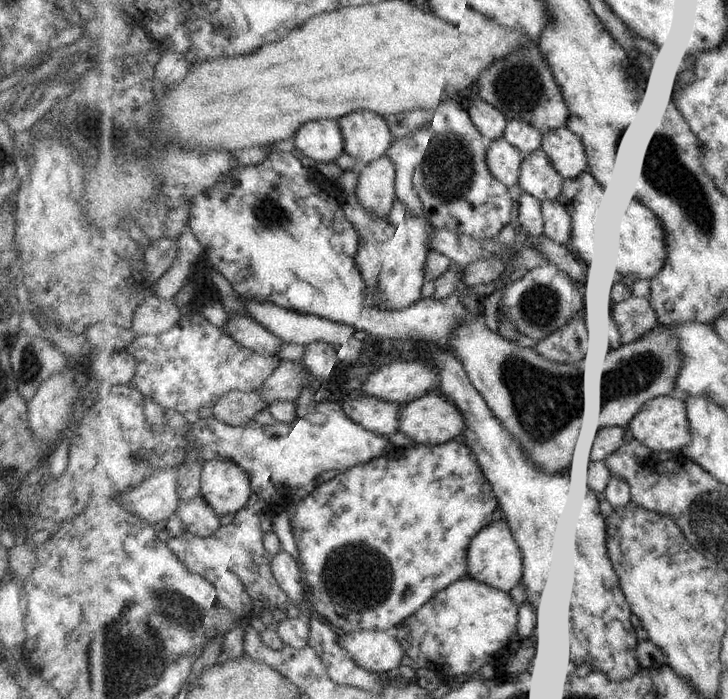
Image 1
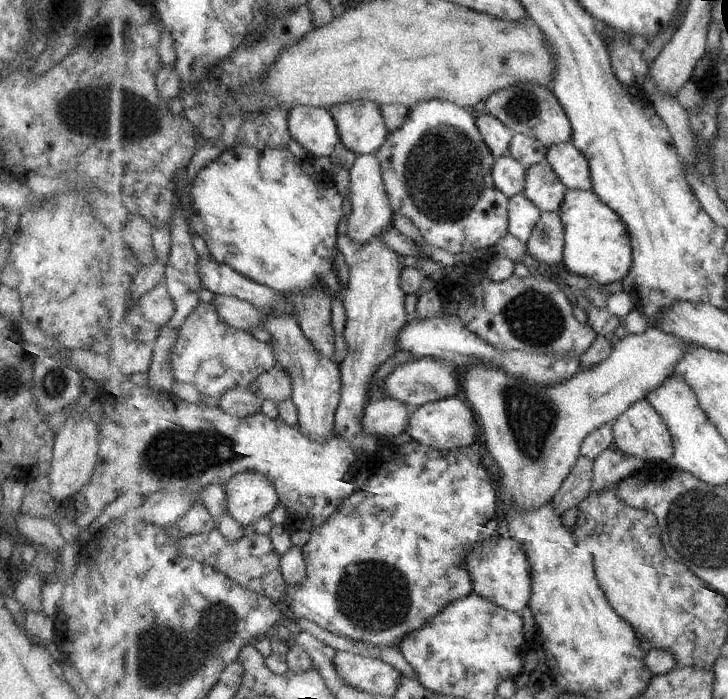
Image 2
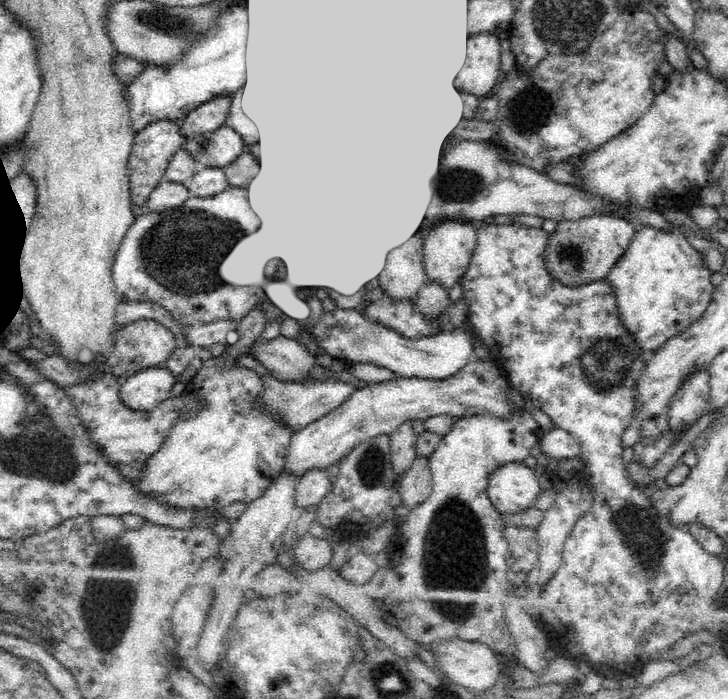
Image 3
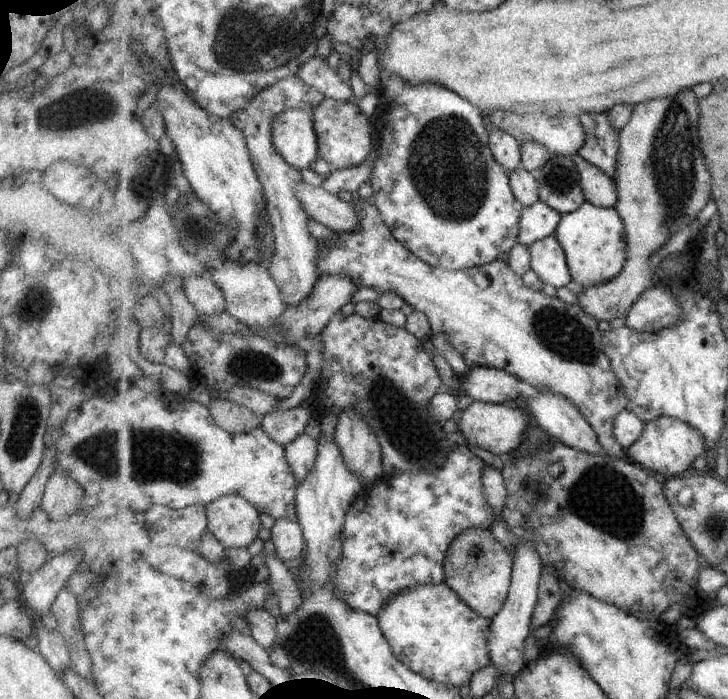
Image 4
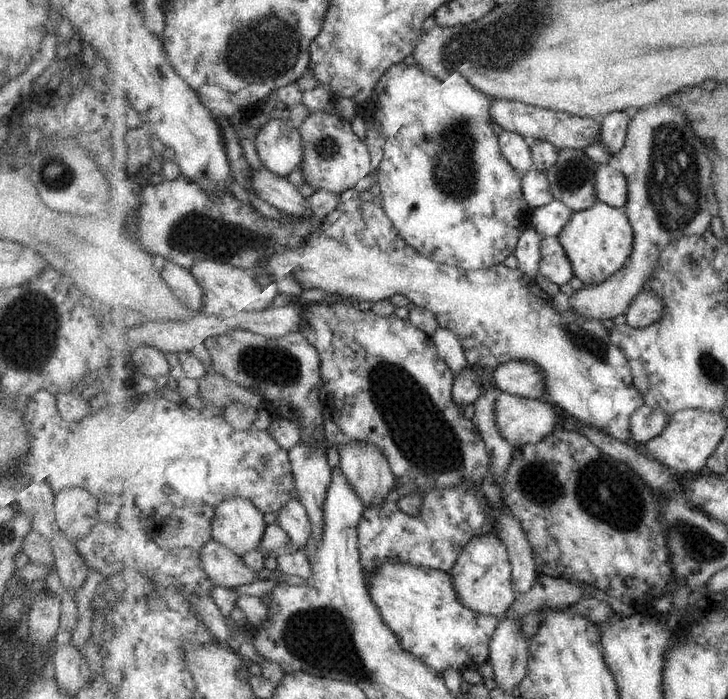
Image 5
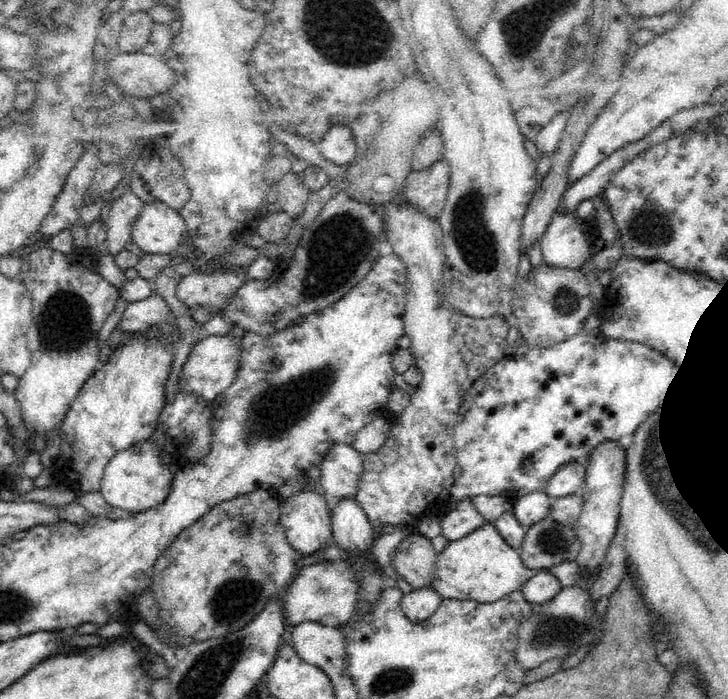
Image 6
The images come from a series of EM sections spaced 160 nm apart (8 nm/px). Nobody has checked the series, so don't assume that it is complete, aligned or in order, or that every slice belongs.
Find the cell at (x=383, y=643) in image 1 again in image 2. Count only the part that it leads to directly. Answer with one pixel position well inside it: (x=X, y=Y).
(x=373, y=676)

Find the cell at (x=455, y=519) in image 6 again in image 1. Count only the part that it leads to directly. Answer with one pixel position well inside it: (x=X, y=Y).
(x=558, y=219)

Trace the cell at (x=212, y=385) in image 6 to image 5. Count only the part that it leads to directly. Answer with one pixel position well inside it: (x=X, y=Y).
(x=365, y=466)

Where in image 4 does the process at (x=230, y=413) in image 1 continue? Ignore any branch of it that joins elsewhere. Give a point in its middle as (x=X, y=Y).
(x=235, y=418)

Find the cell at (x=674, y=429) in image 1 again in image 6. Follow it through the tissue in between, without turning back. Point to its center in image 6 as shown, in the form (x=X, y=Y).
(x=306, y=693)

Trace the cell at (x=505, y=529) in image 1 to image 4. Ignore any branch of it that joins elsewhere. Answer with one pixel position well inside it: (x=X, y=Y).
(x=479, y=568)

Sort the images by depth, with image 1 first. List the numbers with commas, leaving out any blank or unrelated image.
1, 2, 3, 4, 5, 6

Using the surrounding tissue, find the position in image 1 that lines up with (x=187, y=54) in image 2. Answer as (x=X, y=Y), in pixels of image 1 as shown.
(x=180, y=65)

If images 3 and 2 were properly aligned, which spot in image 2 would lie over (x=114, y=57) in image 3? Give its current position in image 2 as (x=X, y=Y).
(x=631, y=78)

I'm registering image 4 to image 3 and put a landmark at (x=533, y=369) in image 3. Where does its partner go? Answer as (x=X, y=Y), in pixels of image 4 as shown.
(x=356, y=519)

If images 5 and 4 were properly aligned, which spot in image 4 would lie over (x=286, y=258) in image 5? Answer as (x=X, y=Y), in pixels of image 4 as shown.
(x=292, y=252)

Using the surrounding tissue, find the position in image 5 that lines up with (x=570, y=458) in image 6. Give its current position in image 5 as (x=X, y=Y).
(x=498, y=149)

